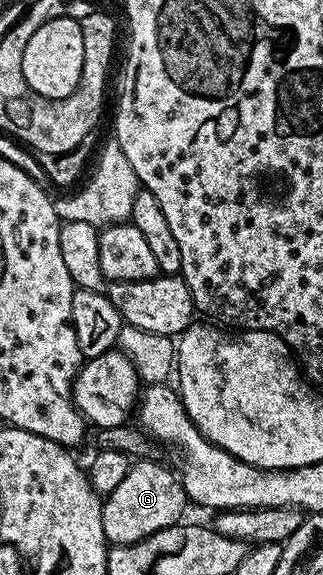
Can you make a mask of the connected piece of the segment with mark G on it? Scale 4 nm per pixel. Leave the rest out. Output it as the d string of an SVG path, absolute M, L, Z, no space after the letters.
M136 461L129 466L126 477L118 489L111 491L103 500L103 533L113 546L134 544L162 528L175 526L185 518L184 506L190 500L184 492L183 482L168 467L153 461Z

